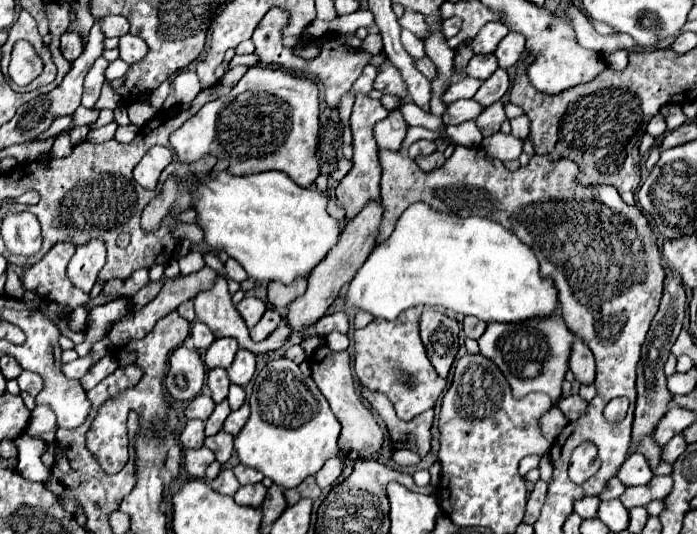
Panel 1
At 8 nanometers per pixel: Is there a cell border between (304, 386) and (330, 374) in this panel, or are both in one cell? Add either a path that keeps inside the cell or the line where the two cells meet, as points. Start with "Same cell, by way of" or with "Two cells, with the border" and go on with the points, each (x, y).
Two cells, with the border (311, 375), (317, 388), (319, 388), (321, 394), (329, 402), (333, 414), (341, 423), (342, 430), (340, 431), (338, 445), (346, 455)

